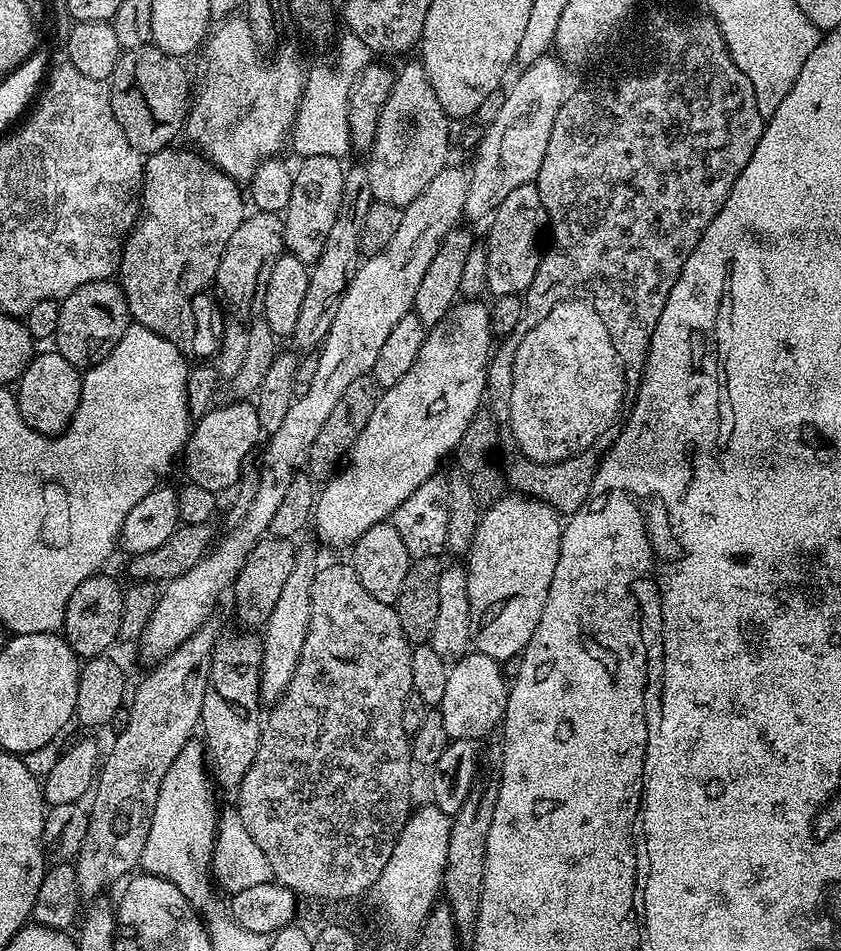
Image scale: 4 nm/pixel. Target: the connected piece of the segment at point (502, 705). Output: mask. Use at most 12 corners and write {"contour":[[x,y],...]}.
{"contour":[[472,650],[448,669],[438,711],[449,741],[504,718],[501,661]]}

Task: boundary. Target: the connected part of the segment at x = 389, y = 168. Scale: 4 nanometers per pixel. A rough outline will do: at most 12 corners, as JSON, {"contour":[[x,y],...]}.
{"contour":[[423,63],[395,73],[367,153],[373,201],[401,210],[449,163]]}

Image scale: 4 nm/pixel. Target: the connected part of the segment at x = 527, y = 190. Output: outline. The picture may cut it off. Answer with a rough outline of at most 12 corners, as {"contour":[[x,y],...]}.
{"contour":[[535,183],[490,217],[486,284],[520,296],[538,274],[546,213]]}

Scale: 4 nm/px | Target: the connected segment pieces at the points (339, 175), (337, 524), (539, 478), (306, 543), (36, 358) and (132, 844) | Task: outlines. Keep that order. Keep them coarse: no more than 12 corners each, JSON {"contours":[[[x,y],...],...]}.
{"contours":[[[301,159],[282,213],[287,255],[311,266],[342,206],[345,165]],[[461,299],[381,391],[314,536],[385,523],[481,411],[489,305]],[[620,430],[598,434],[582,458],[557,464],[513,454],[507,487],[571,514],[590,494],[596,467]],[[313,537],[295,543],[278,603],[262,628],[260,698],[284,697],[310,622],[320,569]],[[33,355],[14,388],[22,422],[46,437],[78,410],[81,369]],[[209,618],[131,693],[74,857],[85,901],[137,871],[200,724]]]}

